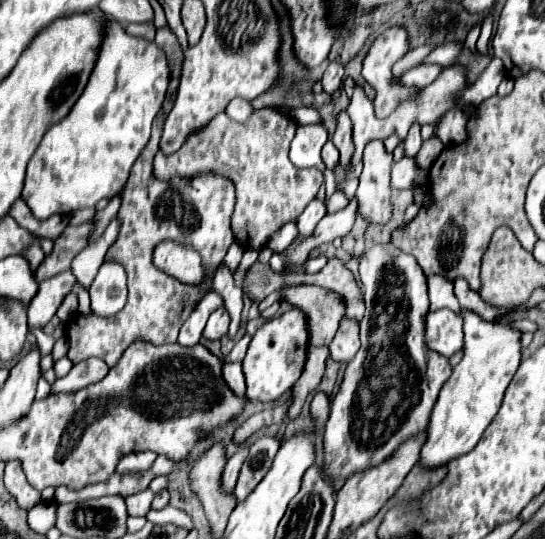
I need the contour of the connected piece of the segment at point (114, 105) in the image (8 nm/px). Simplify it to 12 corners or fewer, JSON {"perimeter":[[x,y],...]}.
{"perimeter":[[108,20],[86,90],[28,162],[36,220],[124,188],[170,68]]}

